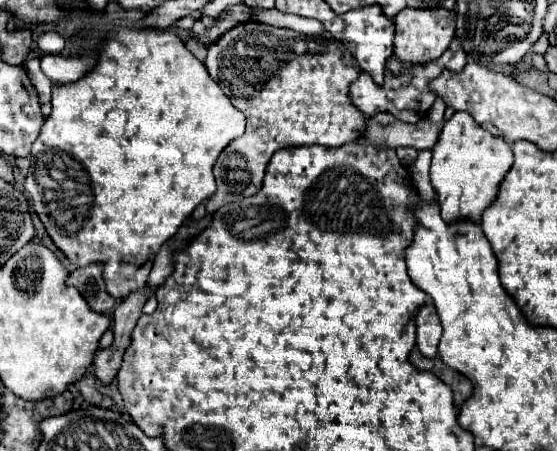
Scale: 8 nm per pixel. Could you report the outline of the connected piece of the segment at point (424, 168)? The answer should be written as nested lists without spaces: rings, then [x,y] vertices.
[[[420,151],[418,159],[414,161],[414,165],[410,167],[410,173],[412,173],[412,181],[418,189],[418,195],[424,199],[424,201],[434,201],[436,199],[436,193],[430,185],[430,159],[432,159],[432,153],[430,151]]]

